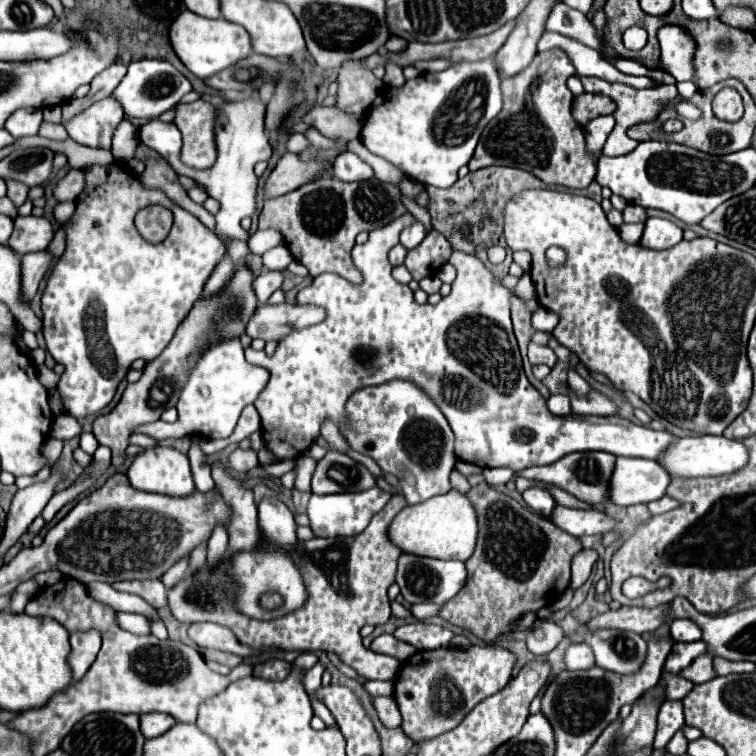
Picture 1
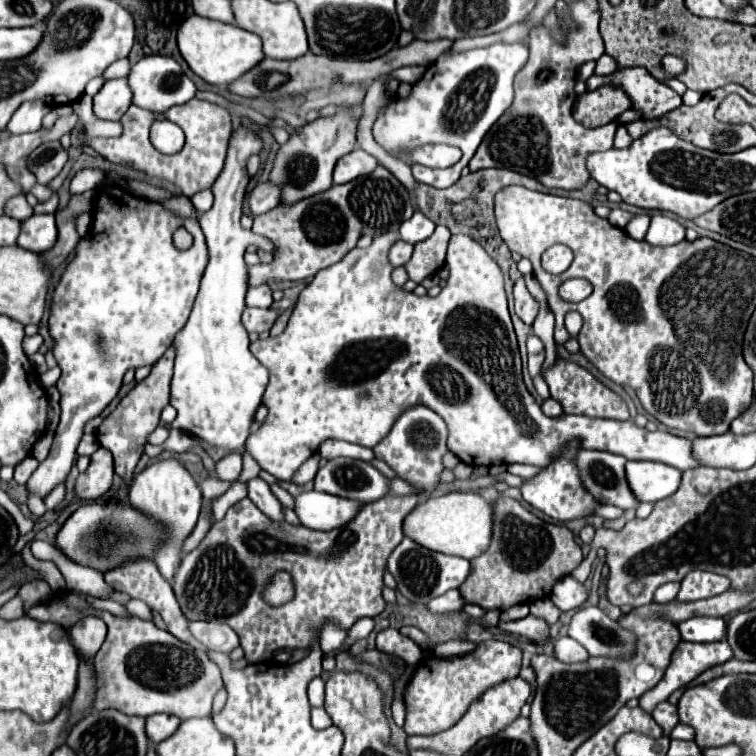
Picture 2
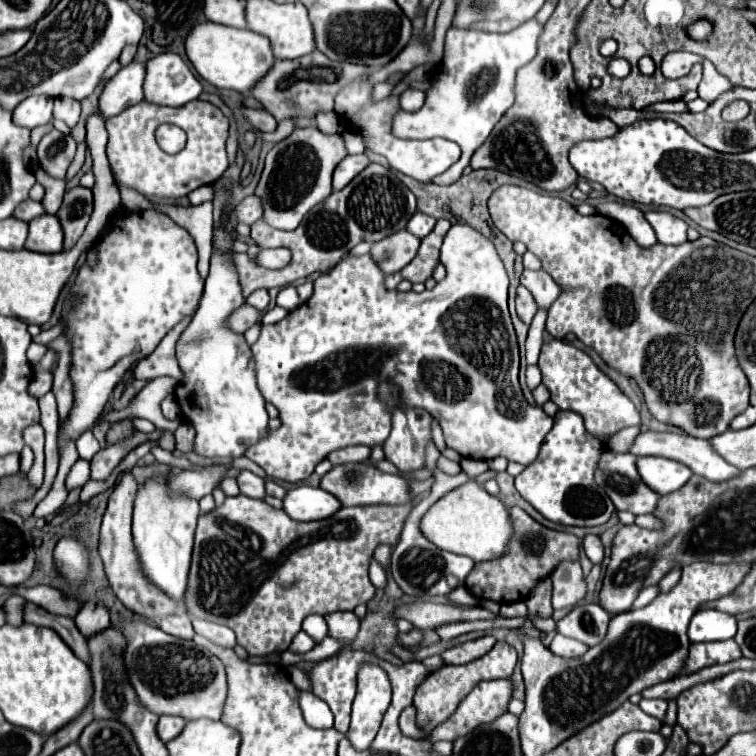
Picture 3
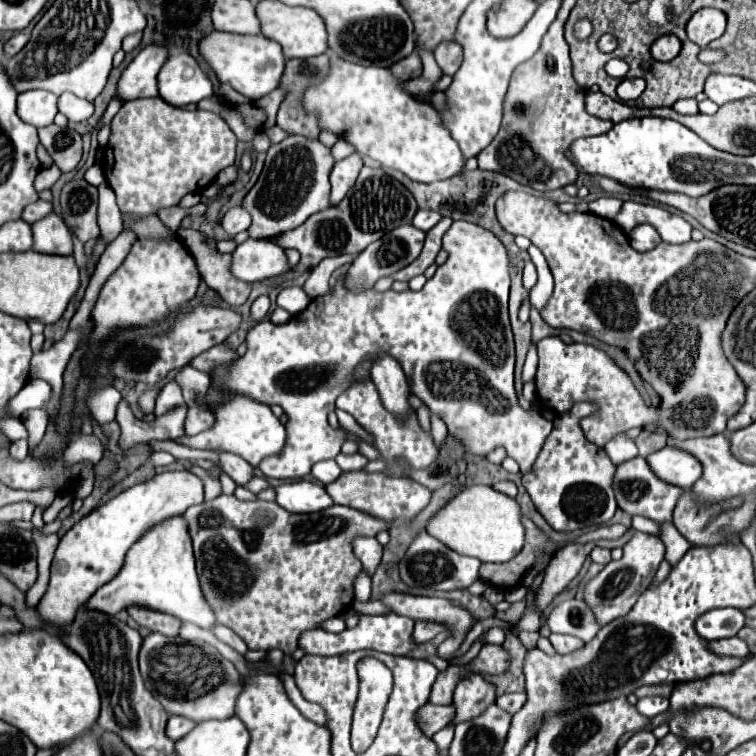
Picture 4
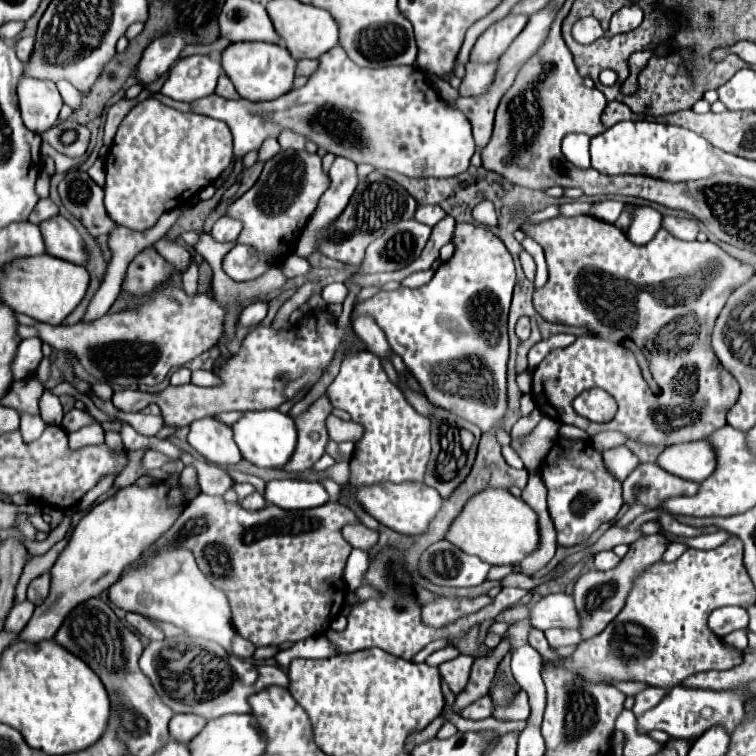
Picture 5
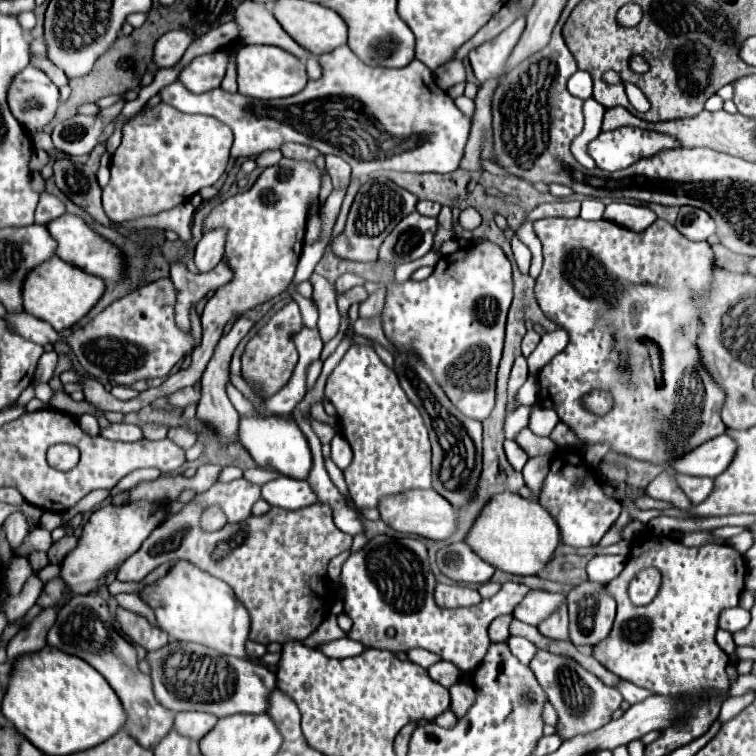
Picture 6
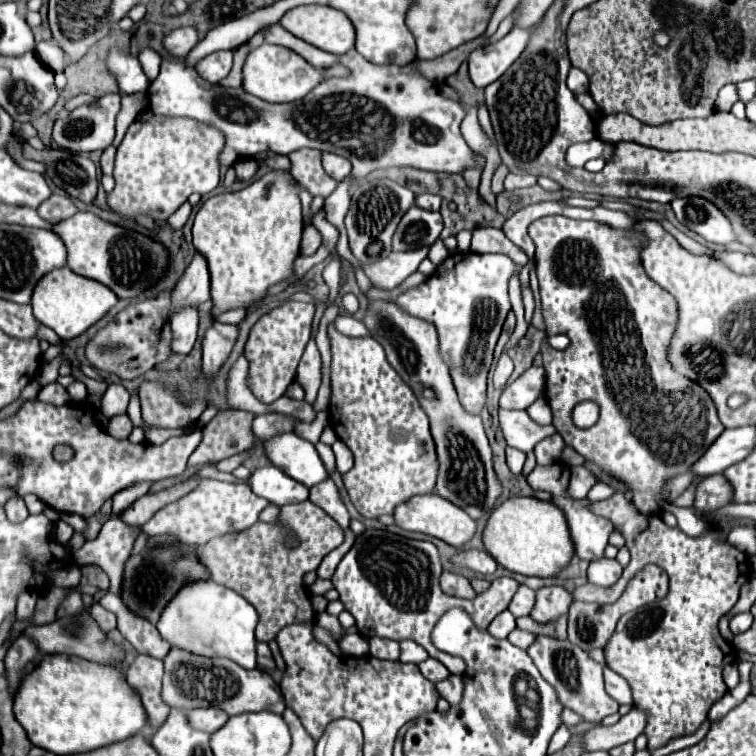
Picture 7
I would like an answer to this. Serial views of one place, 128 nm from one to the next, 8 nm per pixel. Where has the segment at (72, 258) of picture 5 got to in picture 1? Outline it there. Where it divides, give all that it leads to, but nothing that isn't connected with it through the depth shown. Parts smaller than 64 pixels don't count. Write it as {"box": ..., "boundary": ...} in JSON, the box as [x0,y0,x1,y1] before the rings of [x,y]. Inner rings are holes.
{"box":[8,216,54,256],"boundary":[[[18,216],[14,220],[14,232],[8,240],[8,246],[20,256],[28,252],[40,252],[48,248],[52,236],[54,236],[52,224],[46,218]]]}

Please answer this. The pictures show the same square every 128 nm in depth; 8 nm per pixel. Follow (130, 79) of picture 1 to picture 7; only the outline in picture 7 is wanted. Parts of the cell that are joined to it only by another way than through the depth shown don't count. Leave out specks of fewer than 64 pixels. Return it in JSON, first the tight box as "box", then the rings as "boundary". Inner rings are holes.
{"box":[194,50,232,84],"boundary":[[[222,50],[222,52],[210,54],[210,56],[202,58],[194,68],[196,68],[196,72],[200,72],[202,80],[208,80],[210,84],[218,84],[222,78],[228,76],[228,72],[232,68],[232,52]]]}

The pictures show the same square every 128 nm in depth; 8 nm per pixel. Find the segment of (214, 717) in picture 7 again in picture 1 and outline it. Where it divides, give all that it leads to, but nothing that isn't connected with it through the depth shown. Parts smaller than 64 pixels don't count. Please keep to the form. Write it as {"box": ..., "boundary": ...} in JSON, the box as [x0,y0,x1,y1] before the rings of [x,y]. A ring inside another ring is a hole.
{"box":[140,714,176,738],"boundary":[[[142,714],[140,716],[140,728],[146,738],[162,736],[166,730],[170,730],[176,724],[176,720],[168,714]]]}

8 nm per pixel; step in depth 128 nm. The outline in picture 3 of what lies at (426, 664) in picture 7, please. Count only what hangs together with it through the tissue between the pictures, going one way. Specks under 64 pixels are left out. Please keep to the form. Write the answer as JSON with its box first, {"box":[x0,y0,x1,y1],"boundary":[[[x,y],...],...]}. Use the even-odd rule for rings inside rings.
{"box":[428,680,514,742],"boundary":[[[490,680],[480,682],[458,706],[456,714],[442,722],[438,728],[430,732],[428,742],[448,740],[454,742],[460,736],[466,736],[468,732],[476,730],[480,724],[490,724],[490,720],[496,720],[508,710],[508,702],[512,698],[514,686],[506,680]]]}

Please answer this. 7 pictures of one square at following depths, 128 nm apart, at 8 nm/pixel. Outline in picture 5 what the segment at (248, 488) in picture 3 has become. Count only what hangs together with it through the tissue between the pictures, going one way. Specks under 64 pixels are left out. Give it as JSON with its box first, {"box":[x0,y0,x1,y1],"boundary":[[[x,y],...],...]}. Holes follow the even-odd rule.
{"box":[188,416,242,466],"boundary":[[[214,416],[196,420],[190,424],[188,444],[202,454],[208,462],[220,466],[232,466],[242,460],[238,446],[232,442],[232,430],[226,424],[220,424]]]}

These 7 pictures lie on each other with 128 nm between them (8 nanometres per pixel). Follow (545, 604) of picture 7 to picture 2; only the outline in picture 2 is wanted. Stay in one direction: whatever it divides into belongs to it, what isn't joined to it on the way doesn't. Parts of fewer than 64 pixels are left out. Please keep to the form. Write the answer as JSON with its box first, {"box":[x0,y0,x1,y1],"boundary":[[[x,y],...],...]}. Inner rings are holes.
{"box":[556,636,588,662],"boundary":[[[562,636],[556,640],[556,658],[560,662],[584,662],[588,660],[588,652],[584,646],[580,646],[576,640],[568,638],[568,636]]]}

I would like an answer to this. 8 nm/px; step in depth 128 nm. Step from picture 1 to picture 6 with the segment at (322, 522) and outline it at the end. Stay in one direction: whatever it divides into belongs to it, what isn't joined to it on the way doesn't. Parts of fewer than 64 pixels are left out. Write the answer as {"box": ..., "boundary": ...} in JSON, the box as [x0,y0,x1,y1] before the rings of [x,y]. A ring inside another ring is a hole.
{"box":[262,476,316,510],"boundary":[[[280,476],[262,486],[262,498],[270,506],[280,506],[286,510],[298,510],[310,504],[316,504],[316,494],[312,492],[306,480],[296,480],[288,476]]]}

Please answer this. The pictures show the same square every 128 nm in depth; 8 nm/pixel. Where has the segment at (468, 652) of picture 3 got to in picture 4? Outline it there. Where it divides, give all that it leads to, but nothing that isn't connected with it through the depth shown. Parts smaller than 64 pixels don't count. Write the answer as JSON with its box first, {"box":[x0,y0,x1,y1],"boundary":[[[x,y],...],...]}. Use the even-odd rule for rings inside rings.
{"box":[480,628,506,644],"boundary":[[[492,628],[492,630],[488,630],[484,636],[480,636],[480,640],[482,640],[482,644],[502,644],[502,642],[504,642],[504,636],[506,636],[504,630]]]}

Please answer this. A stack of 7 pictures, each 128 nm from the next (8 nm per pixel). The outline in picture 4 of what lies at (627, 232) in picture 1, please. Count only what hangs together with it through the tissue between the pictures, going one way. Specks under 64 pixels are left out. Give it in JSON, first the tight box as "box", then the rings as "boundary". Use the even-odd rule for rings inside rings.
{"box":[588,196,662,250],"boundary":[[[602,196],[590,202],[588,208],[590,208],[590,213],[596,214],[602,218],[614,218],[618,212],[620,212],[623,202],[620,198],[612,198],[612,196]],[[640,224],[630,232],[630,244],[634,250],[652,250],[660,242],[662,240],[660,240],[658,232],[648,224]]]}

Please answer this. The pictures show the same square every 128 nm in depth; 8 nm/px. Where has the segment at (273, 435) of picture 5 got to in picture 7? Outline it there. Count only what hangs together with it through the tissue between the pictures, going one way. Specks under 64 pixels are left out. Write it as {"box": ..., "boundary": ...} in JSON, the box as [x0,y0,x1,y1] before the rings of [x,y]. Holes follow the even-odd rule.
{"box":[262,432,328,488],"boundary":[[[284,432],[272,436],[270,440],[262,442],[266,458],[286,472],[290,478],[302,482],[304,486],[312,488],[318,482],[328,478],[328,472],[314,448],[308,440],[300,438],[294,432]]]}

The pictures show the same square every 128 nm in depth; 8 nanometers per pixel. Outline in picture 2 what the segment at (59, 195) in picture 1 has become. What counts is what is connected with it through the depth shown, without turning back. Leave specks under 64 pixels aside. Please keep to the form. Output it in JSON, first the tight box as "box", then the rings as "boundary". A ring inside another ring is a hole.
{"box":[70,168,104,194],"boundary":[[[84,168],[74,174],[70,182],[70,194],[84,194],[88,190],[94,190],[104,180],[104,172],[96,168]]]}

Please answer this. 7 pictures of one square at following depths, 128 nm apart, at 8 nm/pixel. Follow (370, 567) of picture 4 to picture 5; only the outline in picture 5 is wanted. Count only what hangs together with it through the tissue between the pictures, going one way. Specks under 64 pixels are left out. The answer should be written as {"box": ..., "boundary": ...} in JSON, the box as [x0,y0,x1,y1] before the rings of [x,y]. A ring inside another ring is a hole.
{"box":[342,522,378,550],"boundary":[[[360,522],[344,526],[342,534],[352,544],[352,548],[360,548],[360,550],[370,550],[378,542],[378,534]]]}

